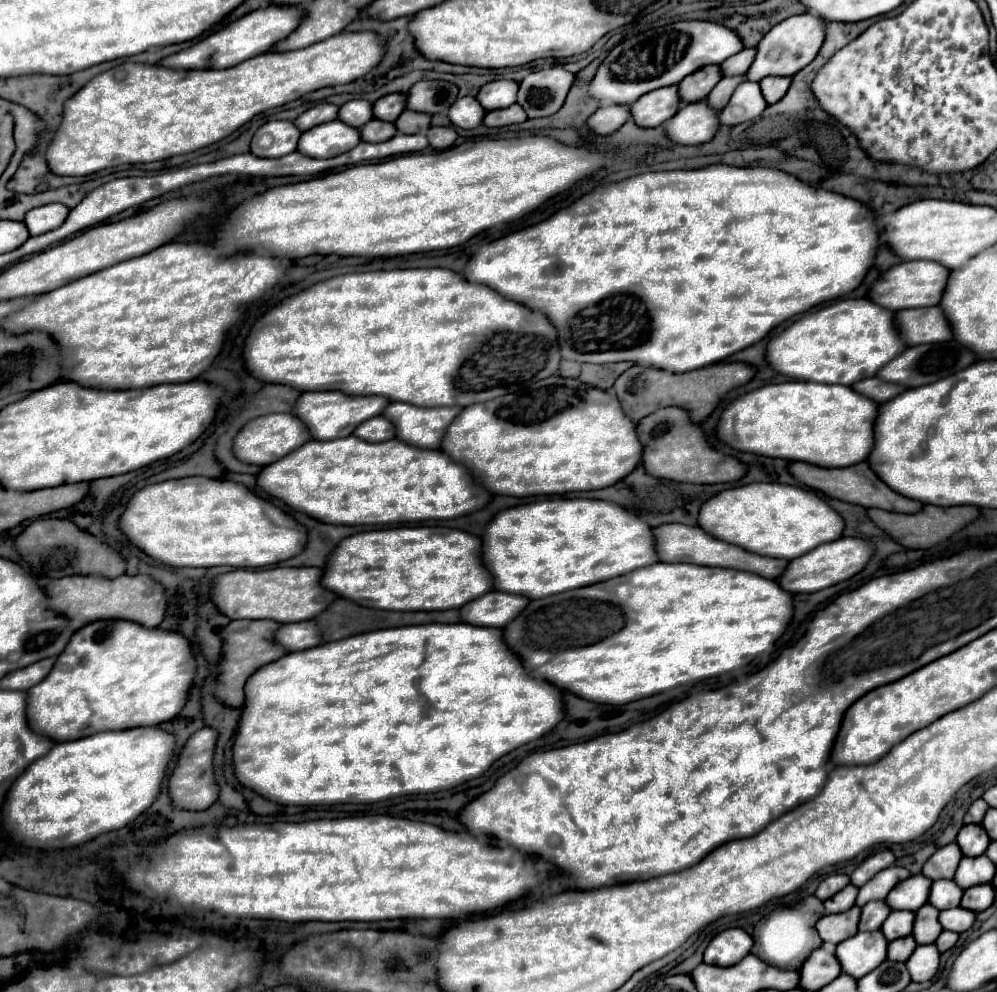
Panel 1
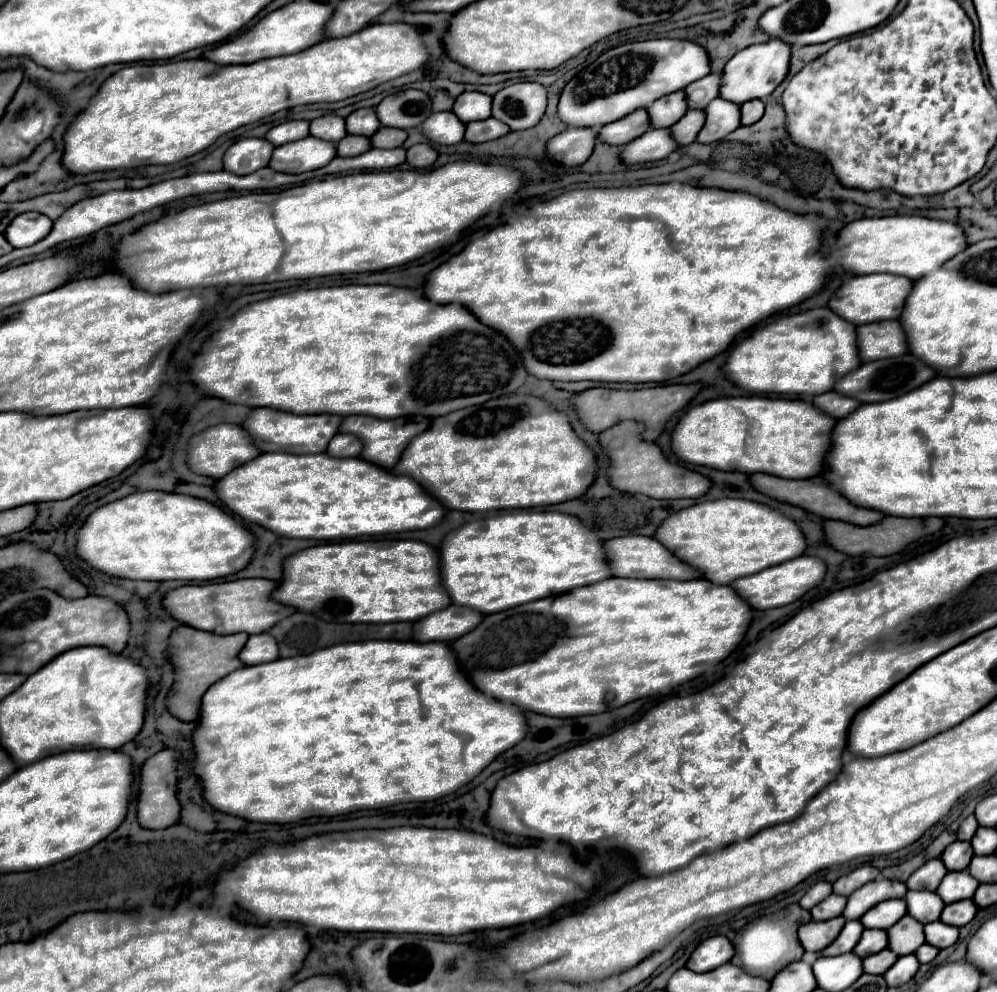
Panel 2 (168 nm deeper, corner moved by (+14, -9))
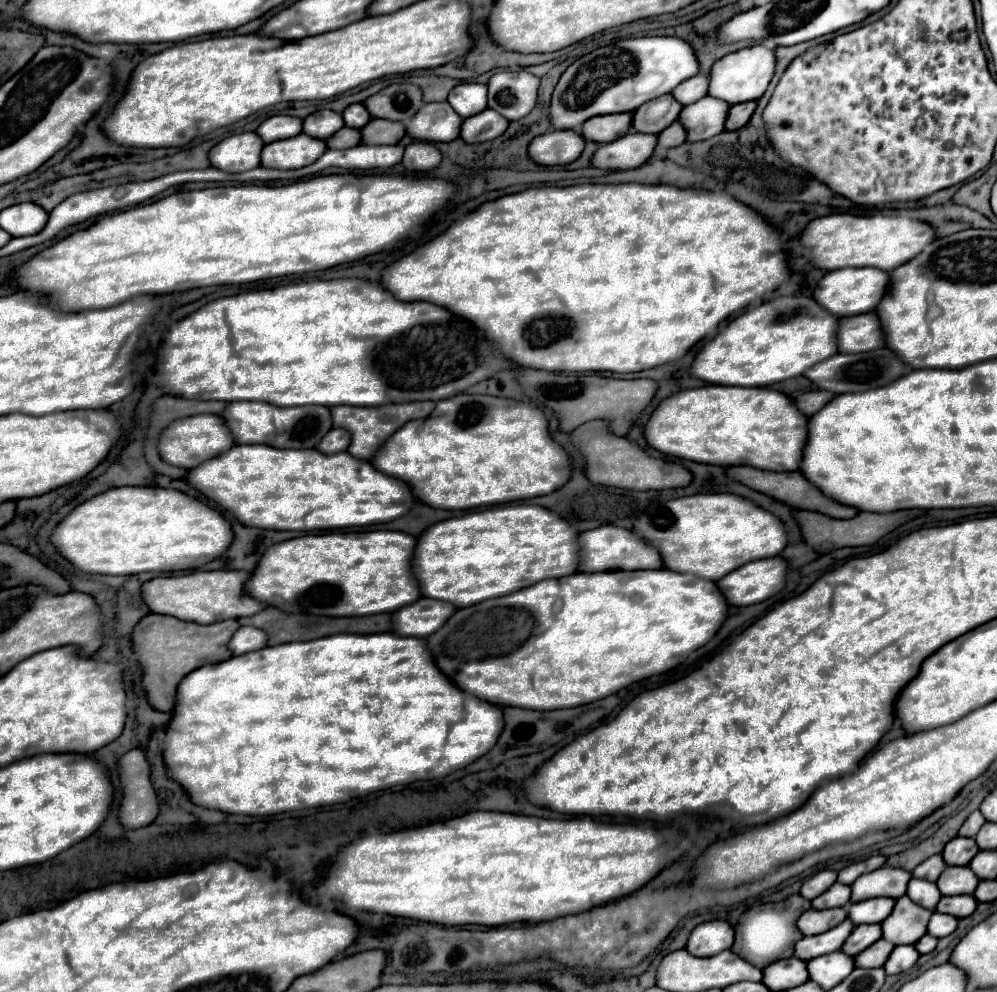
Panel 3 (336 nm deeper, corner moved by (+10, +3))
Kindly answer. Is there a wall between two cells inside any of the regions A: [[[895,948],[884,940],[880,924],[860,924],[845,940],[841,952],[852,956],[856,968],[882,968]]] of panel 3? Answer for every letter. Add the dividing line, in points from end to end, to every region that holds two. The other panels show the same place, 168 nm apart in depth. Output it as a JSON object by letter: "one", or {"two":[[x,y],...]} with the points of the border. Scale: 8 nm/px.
{"A":{"two":[[882,937],[867,947],[853,957]]}}

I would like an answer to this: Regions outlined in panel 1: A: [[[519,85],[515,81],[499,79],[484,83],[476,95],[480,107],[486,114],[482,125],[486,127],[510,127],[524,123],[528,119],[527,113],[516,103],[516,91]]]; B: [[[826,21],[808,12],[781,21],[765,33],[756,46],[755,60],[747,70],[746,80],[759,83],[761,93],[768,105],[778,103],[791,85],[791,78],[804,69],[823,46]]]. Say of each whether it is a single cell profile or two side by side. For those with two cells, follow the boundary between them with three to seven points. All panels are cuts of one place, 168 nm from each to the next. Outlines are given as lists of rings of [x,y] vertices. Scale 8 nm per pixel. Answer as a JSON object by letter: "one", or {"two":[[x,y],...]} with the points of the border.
{"A":{"two":[[515,103],[500,108],[486,112]]},"B":{"two":[[790,78],[788,76],[768,75],[758,82]]}}

